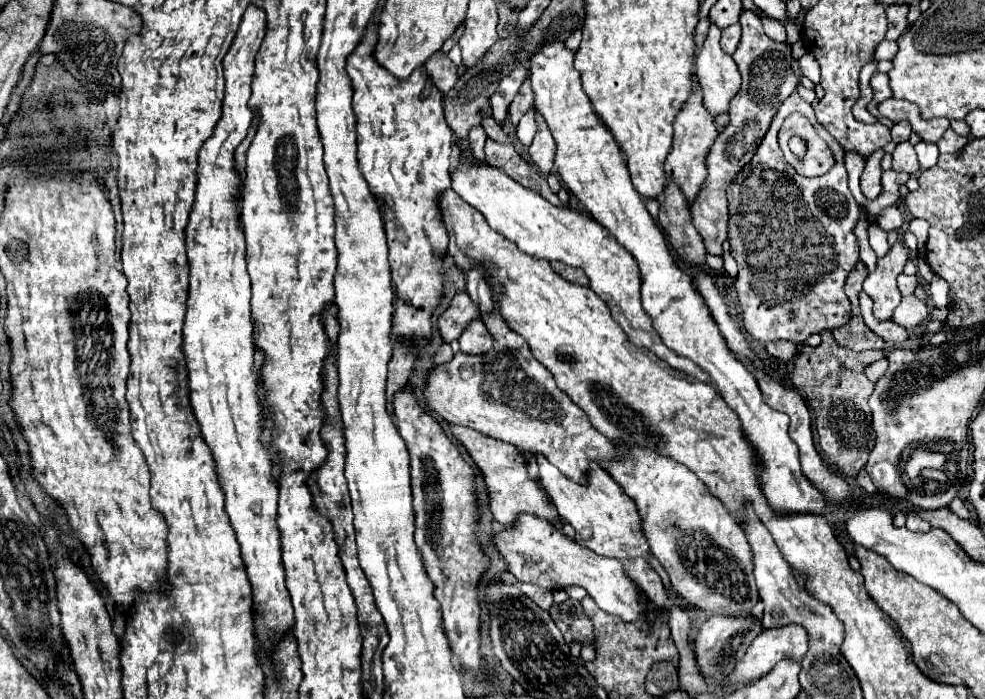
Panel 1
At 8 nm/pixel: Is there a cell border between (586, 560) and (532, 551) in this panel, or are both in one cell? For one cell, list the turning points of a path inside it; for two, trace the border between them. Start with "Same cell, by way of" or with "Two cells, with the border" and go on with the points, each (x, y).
Same cell, by way of (559, 551)

